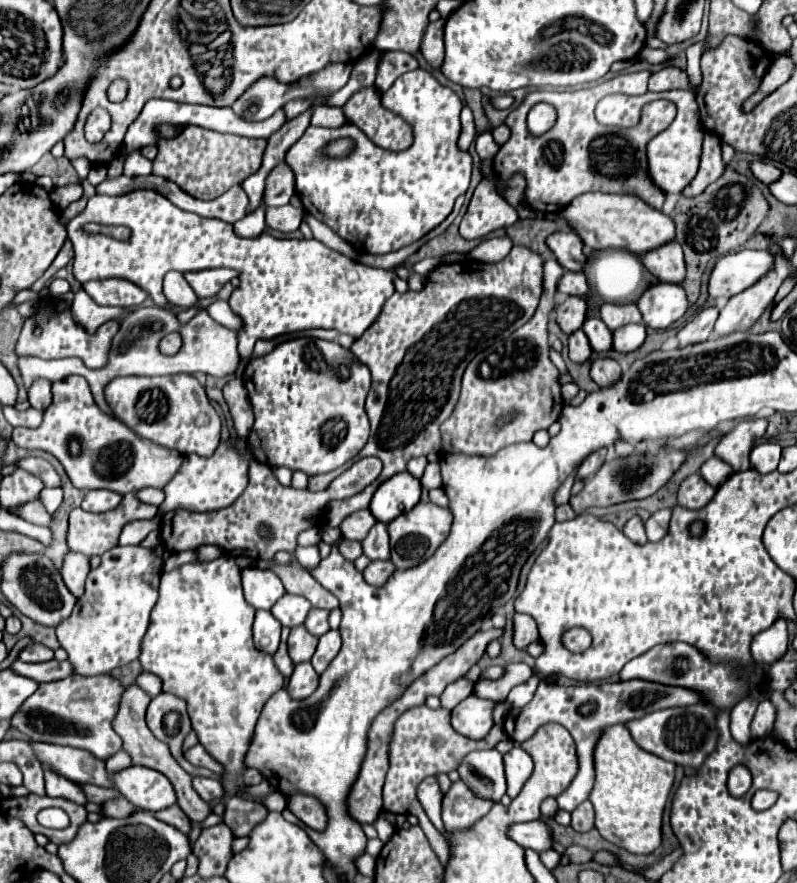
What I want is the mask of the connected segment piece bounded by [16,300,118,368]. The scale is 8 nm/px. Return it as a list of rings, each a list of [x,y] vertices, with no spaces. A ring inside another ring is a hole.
[[[40,300],[38,306],[38,314],[30,320],[26,320],[26,326],[22,328],[22,334],[18,338],[18,346],[16,346],[16,354],[18,356],[36,356],[36,358],[44,358],[44,360],[54,360],[54,358],[68,358],[68,356],[76,356],[80,358],[88,368],[102,368],[106,364],[106,354],[112,342],[112,336],[118,332],[118,322],[106,322],[98,328],[96,334],[86,334],[86,330],[82,330],[74,320],[70,310],[56,314],[54,310],[54,302],[48,300]],[[42,326],[42,334],[34,336],[34,328]]]

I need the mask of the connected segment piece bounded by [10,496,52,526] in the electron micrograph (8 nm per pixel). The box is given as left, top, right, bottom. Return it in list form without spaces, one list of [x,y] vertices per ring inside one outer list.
[[[36,496],[34,500],[22,504],[20,508],[10,510],[10,512],[16,514],[16,516],[20,516],[20,518],[24,518],[24,520],[28,520],[28,522],[32,522],[32,524],[40,524],[40,526],[48,526],[48,524],[50,524],[50,518],[52,518],[52,516],[46,512],[46,508],[42,506],[40,496]]]

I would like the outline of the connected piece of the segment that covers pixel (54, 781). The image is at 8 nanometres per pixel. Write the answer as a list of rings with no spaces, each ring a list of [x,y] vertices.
[[[44,770],[44,774],[46,774],[46,796],[64,798],[64,800],[70,800],[76,804],[86,804],[86,798],[78,784],[70,782],[68,778],[56,776],[54,772],[48,772],[48,770]]]

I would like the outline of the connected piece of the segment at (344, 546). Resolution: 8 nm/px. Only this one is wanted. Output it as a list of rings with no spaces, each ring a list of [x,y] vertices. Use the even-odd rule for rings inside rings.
[[[340,540],[338,550],[340,550],[340,554],[342,554],[346,560],[352,560],[352,562],[362,554],[360,542],[352,542],[352,540]]]

